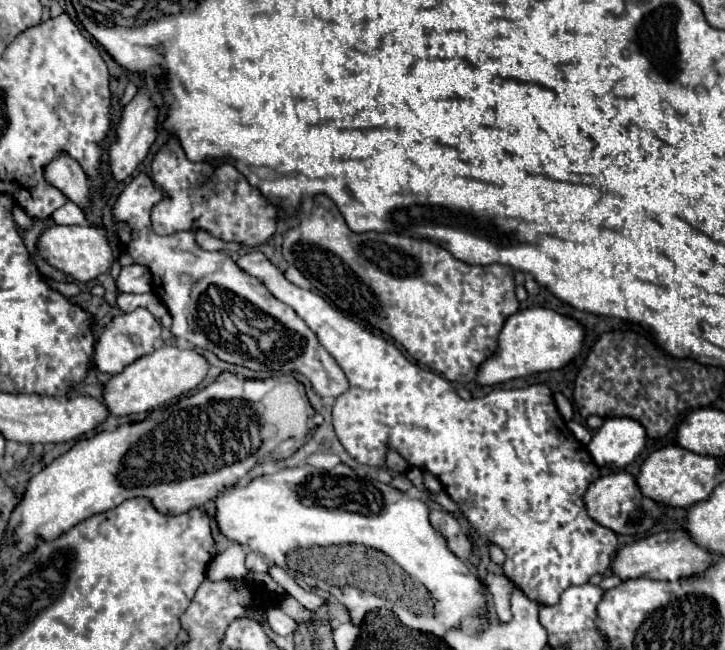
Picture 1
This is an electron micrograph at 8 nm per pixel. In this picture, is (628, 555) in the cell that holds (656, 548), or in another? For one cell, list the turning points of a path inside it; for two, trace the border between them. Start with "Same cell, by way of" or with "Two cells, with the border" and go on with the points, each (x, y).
Same cell, by way of (655, 549), (641, 548)

